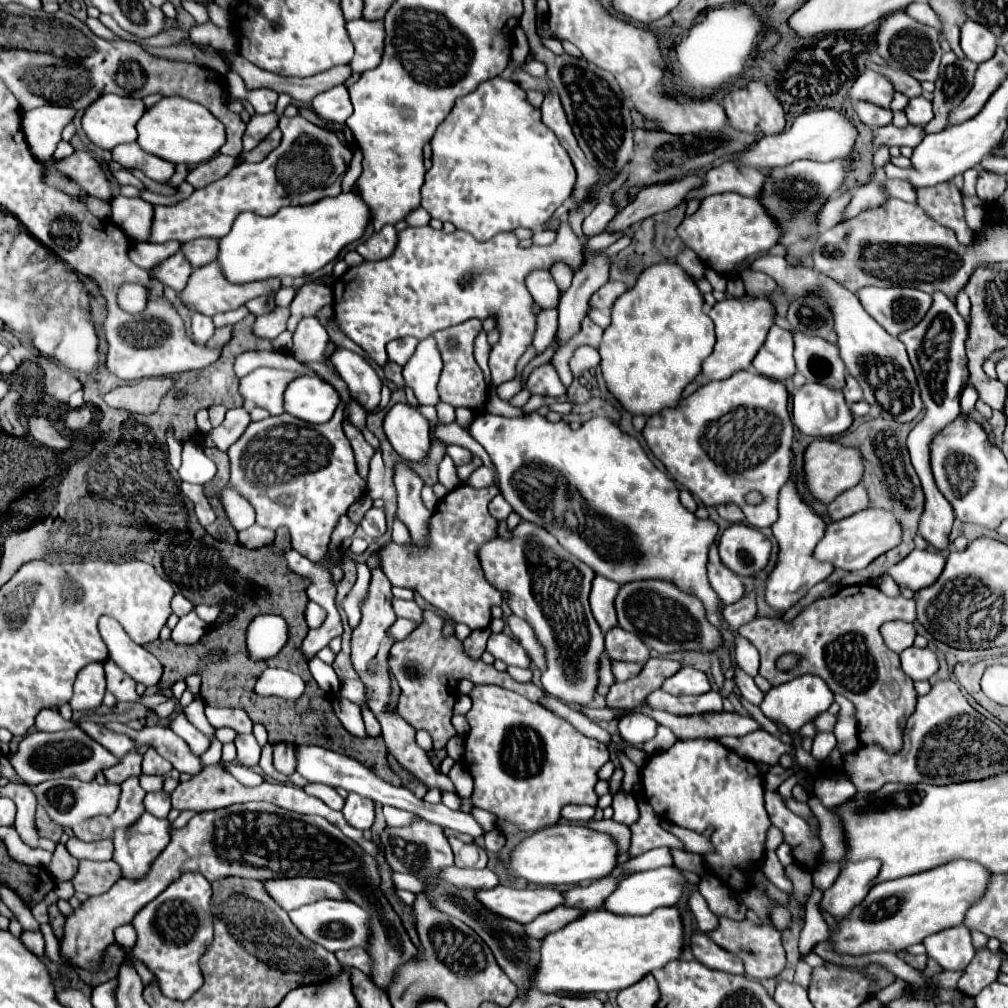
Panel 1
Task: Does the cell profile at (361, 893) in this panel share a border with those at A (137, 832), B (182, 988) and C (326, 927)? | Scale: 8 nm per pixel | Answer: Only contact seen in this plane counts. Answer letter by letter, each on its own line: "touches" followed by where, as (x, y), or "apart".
A: touches (152, 861)
B: touches (167, 887)
C: touches (369, 913)

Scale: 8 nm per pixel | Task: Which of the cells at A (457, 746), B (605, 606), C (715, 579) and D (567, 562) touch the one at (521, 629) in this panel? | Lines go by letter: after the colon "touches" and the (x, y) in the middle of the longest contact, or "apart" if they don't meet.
A: apart
B: apart
C: apart
D: touches (537, 638)

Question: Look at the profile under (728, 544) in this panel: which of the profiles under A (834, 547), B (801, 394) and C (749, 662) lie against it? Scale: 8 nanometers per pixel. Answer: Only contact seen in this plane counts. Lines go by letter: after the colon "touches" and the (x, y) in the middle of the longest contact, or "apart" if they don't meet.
A: apart
B: apart
C: apart

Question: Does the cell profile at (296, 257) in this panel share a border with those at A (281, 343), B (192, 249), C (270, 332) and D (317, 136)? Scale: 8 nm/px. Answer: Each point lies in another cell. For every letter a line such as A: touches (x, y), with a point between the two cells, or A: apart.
A: apart
B: touches (217, 249)
C: apart
D: touches (275, 212)

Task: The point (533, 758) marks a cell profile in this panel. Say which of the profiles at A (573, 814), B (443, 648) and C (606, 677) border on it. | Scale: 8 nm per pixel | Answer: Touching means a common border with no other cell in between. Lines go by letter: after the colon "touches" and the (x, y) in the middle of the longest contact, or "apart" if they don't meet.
A: touches (576, 804)
B: touches (510, 690)
C: apart

